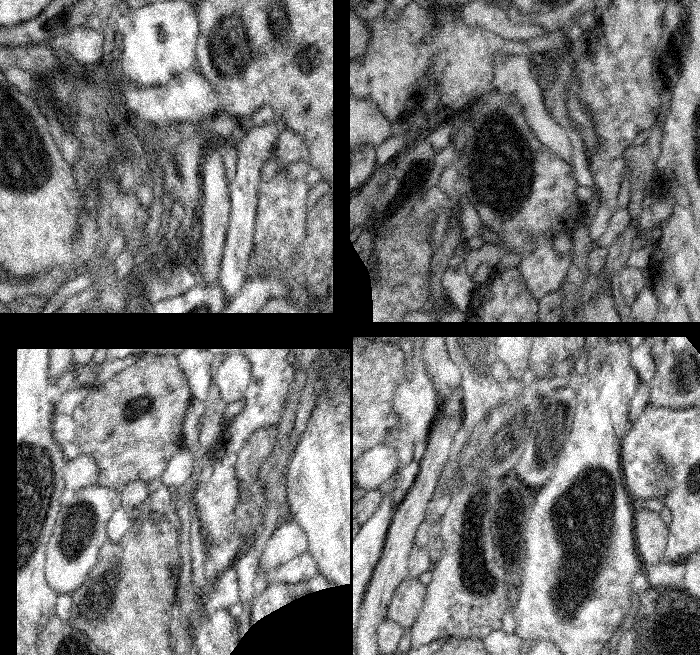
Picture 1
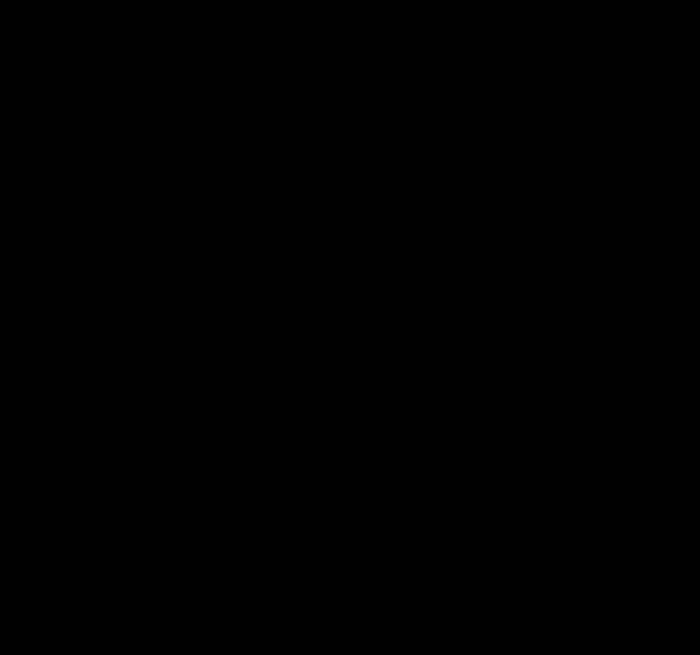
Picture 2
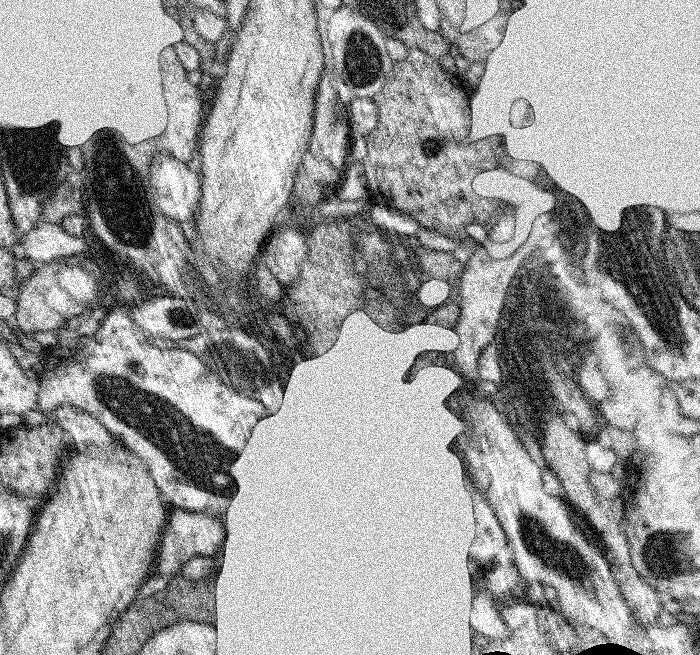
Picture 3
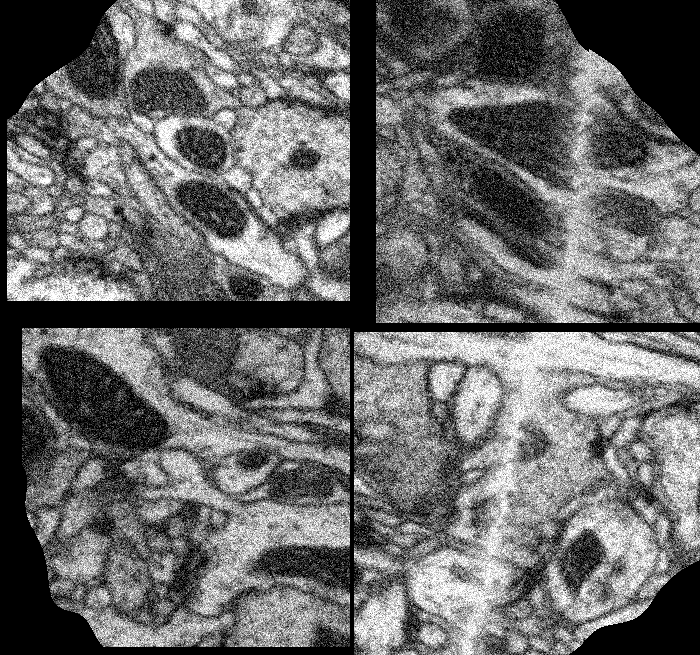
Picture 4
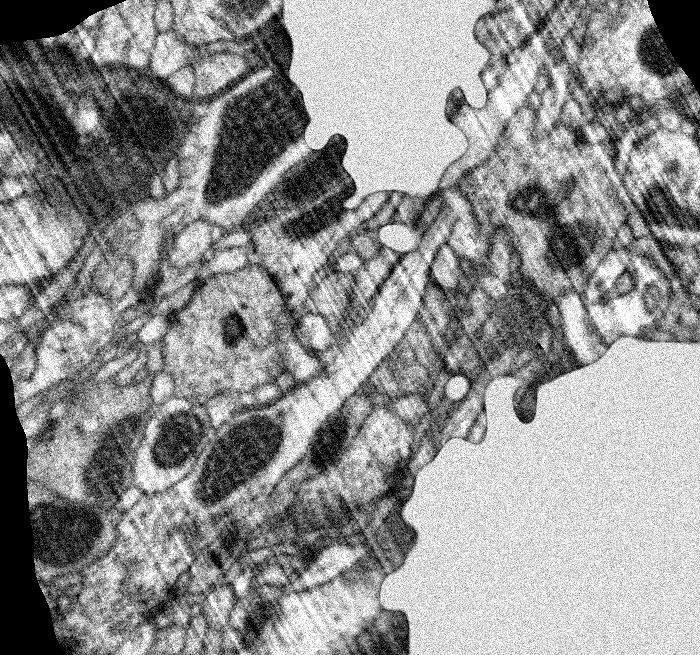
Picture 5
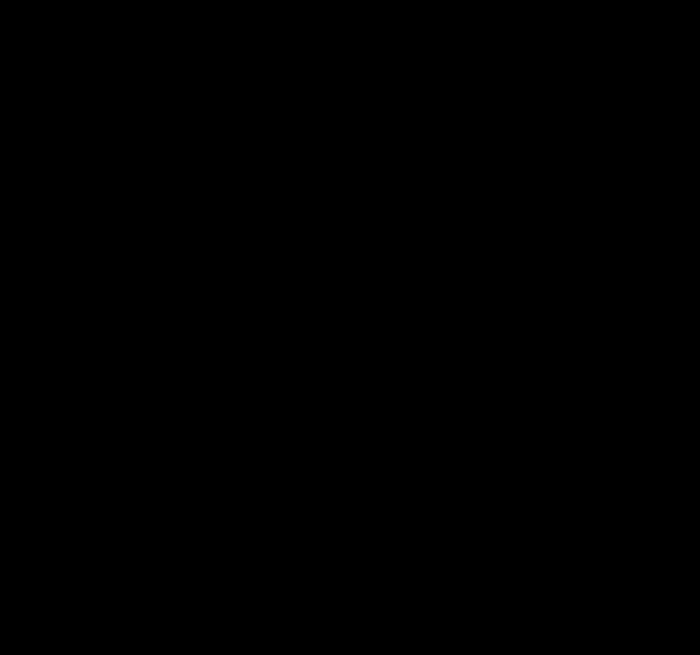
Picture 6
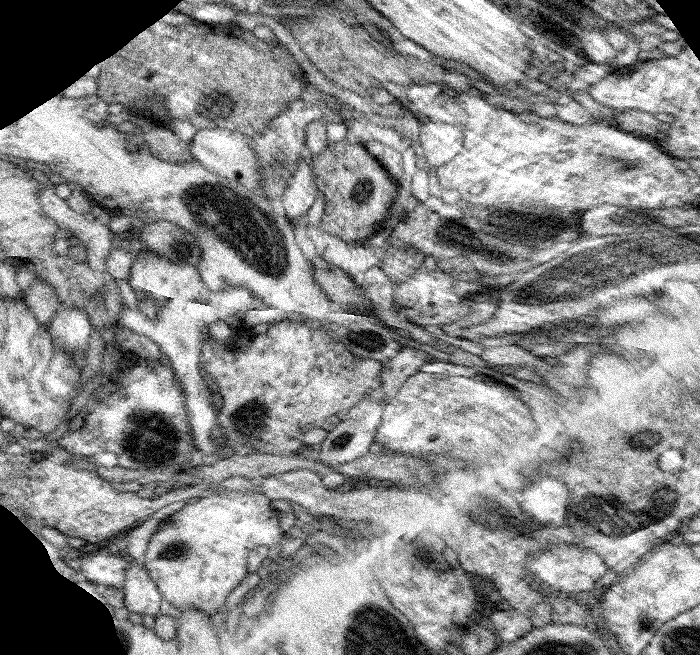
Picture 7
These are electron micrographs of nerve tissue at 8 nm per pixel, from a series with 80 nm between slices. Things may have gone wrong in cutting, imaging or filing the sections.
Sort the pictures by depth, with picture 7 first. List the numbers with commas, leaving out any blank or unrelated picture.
7, 1, 5, 4, 3

